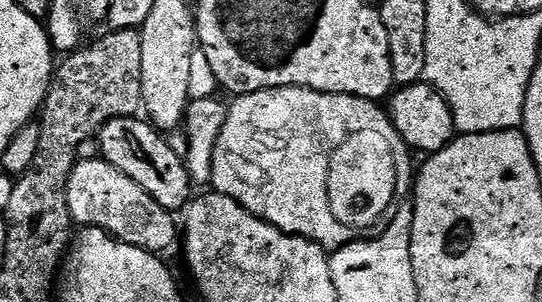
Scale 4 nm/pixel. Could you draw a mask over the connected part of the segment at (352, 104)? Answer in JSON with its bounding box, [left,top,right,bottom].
[212,87,393,253]

